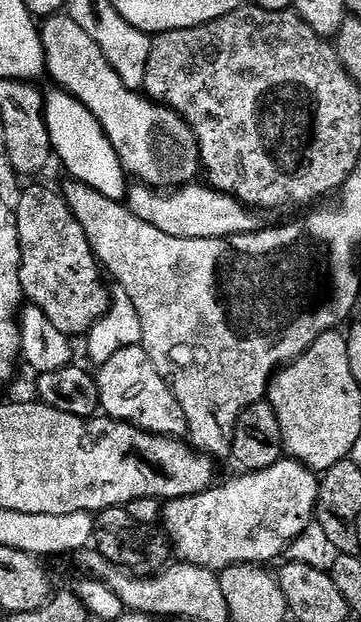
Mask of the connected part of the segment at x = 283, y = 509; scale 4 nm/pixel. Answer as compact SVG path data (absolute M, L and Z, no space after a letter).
M283 459L264 466L262 469L255 469L253 471L246 471L241 474L243 477L234 477L227 485L221 483L215 484L213 487L205 489L203 493L197 493L191 497L176 497L167 500L164 505L164 513L166 509L166 525L164 524L165 532L168 534L169 540L172 542L173 548L176 550L183 562L192 565L203 565L206 569L221 571L229 569L231 565L237 563L270 563L274 556L285 554L286 546L291 541L297 539L306 527L315 520L316 510L318 507L318 486L320 484L320 477L315 470L310 469L309 466L302 463L298 459Z

